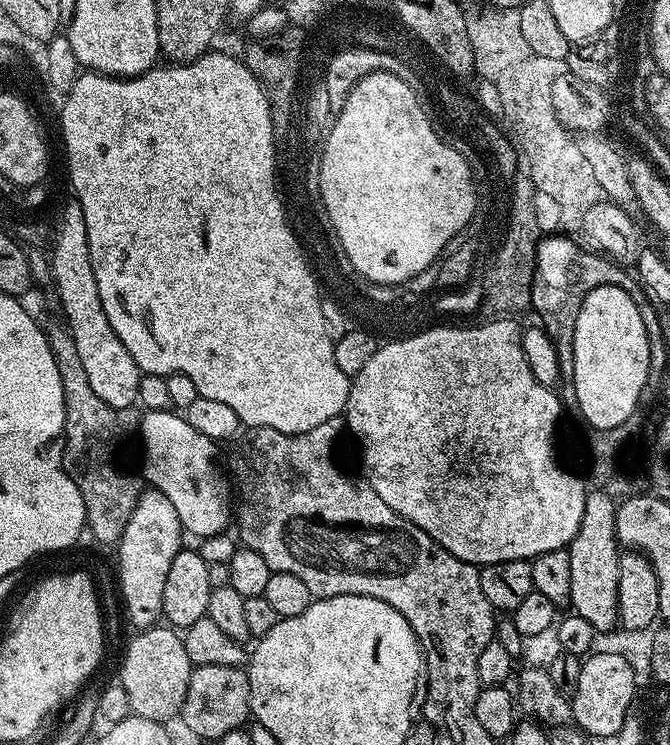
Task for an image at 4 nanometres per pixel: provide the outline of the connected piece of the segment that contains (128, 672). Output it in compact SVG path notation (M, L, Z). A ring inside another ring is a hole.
M170 626L160 627L143 629L131 640L124 654L118 682L126 690L135 715L166 724L180 713L194 666L186 653L183 637Z

